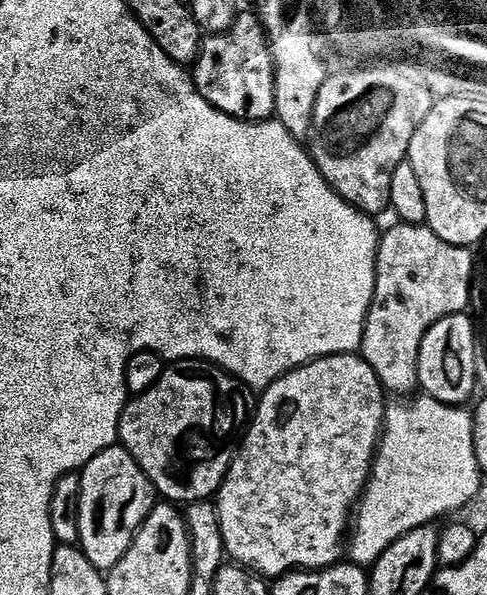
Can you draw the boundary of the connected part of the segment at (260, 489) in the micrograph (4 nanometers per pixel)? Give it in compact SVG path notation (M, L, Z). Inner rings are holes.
M338 353L332 357L318 357L307 365L298 369L291 369L283 377L278 377L268 389L262 390L259 406L255 409L255 418L243 437L243 446L239 454L231 457L231 466L227 468L225 479L221 483L219 492L215 494L215 510L219 516L219 526L223 536L223 548L226 556L234 564L250 569L264 579L278 579L296 571L314 571L328 569L331 565L338 565L345 557L345 538L349 533L349 522L353 517L353 510L362 498L364 489L371 476L371 467L383 436L383 426L387 416L388 402L383 401L385 390L377 379L373 367L363 360L362 356L353 353Z

